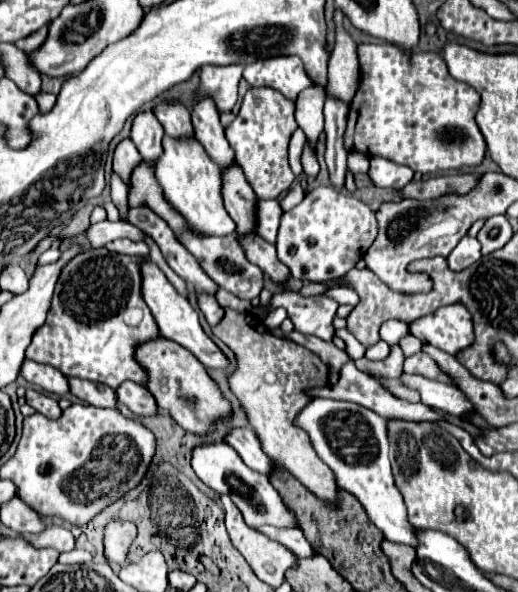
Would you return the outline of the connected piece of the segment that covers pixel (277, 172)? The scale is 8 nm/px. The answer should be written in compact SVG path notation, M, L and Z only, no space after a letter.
M250 88L238 116L226 126L226 140L232 144L236 162L242 166L246 180L258 198L278 198L296 178L288 166L288 142L298 128L294 108L292 100L272 88Z

